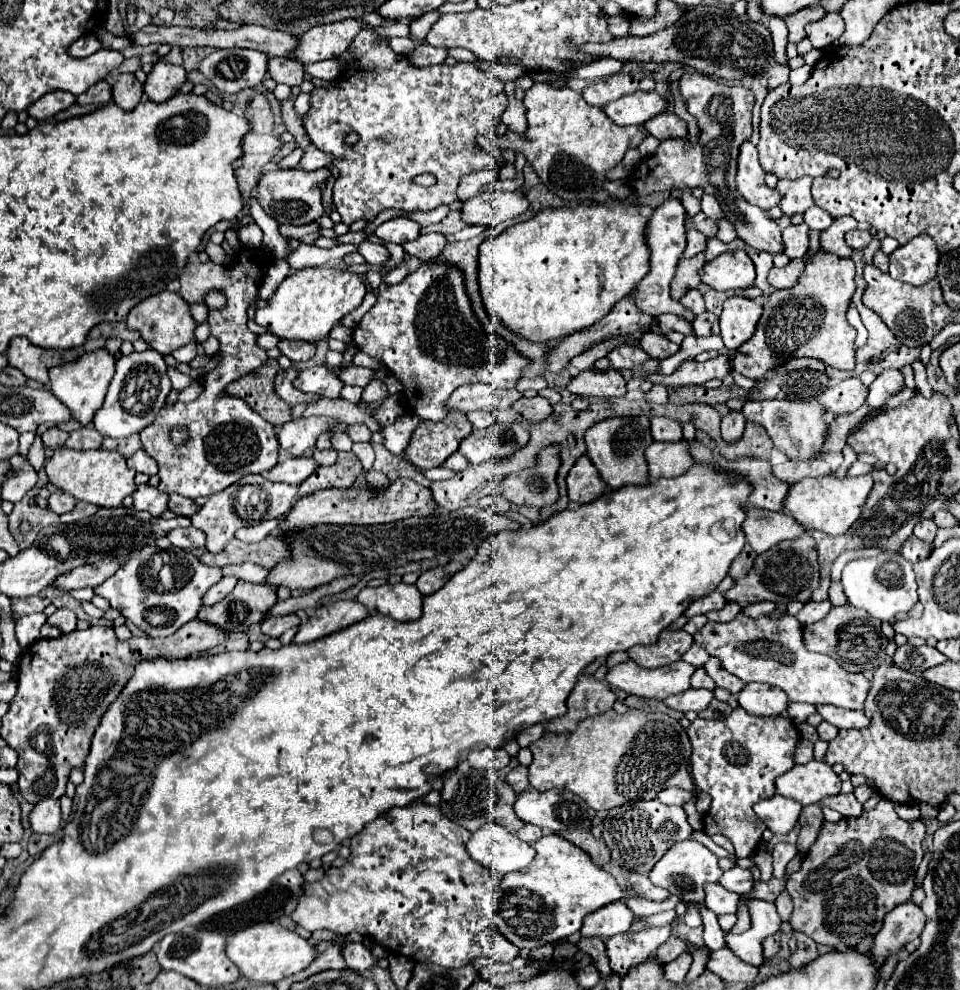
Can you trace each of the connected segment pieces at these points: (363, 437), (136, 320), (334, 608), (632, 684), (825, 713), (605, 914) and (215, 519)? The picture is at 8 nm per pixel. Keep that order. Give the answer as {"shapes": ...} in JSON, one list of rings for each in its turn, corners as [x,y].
{"shapes":[[[[353,424],[349,426],[349,432],[353,442],[369,442],[371,440],[371,430],[365,426],[365,424]]],[[[165,290],[161,294],[145,298],[139,306],[135,306],[135,310],[131,310],[131,314],[127,318],[127,326],[129,326],[129,330],[137,330],[141,334],[141,338],[149,344],[149,348],[153,348],[165,356],[193,340],[193,330],[195,330],[197,322],[193,320],[193,316],[189,312],[189,304],[179,294]]],[[[339,600],[329,606],[321,606],[317,610],[317,616],[309,618],[305,624],[299,626],[299,632],[295,634],[295,644],[313,642],[321,636],[327,636],[331,632],[337,632],[341,628],[347,628],[367,616],[367,608],[359,604],[357,600]]],[[[683,660],[655,670],[637,666],[635,662],[623,662],[613,666],[605,680],[609,686],[615,686],[627,694],[639,698],[657,698],[663,700],[671,694],[685,692],[689,688],[689,678],[695,668]]],[[[831,704],[817,706],[817,712],[823,716],[823,720],[835,724],[837,728],[867,728],[869,718],[865,716],[863,710],[847,710],[847,708],[837,708]]],[[[623,900],[611,902],[609,906],[603,906],[603,910],[595,910],[595,914],[585,918],[581,934],[607,940],[609,936],[627,932],[633,918],[635,918],[635,914],[627,908],[627,904]]],[[[249,474],[247,478],[241,478],[239,482],[227,486],[225,490],[209,496],[207,502],[201,506],[201,510],[191,518],[191,522],[195,528],[205,532],[209,552],[219,552],[227,546],[227,542],[235,536],[239,528],[287,514],[293,508],[295,496],[297,496],[297,486],[277,484],[277,482],[269,482],[265,476]]]]}

